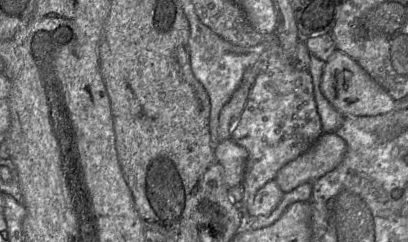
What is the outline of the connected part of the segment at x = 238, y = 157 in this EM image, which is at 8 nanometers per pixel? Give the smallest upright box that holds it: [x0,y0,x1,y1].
[214,139,248,188]

